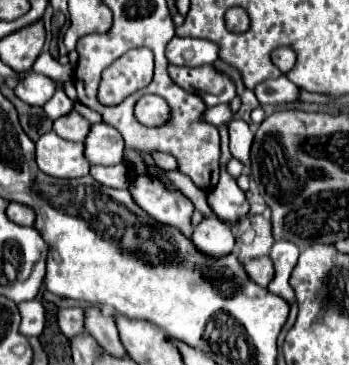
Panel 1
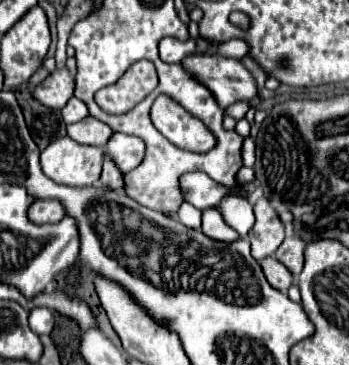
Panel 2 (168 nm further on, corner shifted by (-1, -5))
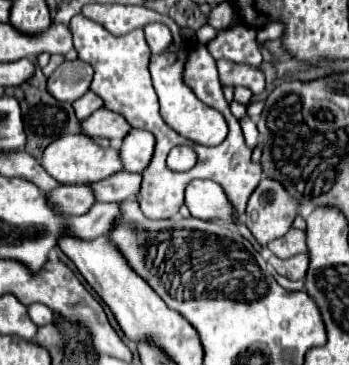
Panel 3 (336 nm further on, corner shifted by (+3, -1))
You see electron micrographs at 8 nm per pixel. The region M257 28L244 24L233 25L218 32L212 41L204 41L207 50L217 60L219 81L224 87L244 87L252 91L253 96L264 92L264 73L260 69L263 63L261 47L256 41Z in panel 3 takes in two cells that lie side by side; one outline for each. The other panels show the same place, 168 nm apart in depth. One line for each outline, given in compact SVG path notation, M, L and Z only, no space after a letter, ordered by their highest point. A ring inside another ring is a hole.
M244 24L233 25L218 32L212 41L204 41L214 59L228 59L235 63L260 68L263 63L261 47L256 41L257 28Z
M228 59L217 60L217 67L221 86L244 87L252 91L253 96L265 91L265 76L260 68Z

